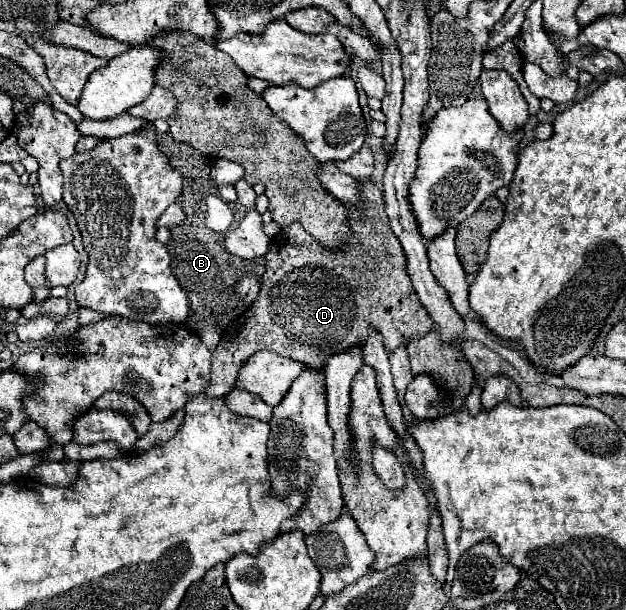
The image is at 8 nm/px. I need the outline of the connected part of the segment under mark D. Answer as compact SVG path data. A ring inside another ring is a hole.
M358 179L356 183L360 187L362 207L342 201L348 211L352 235L336 249L320 245L300 223L292 223L270 241L264 257L266 273L262 275L256 301L224 329L212 353L212 379L206 397L216 399L228 395L242 361L262 349L322 369L330 355L348 349L348 345L362 345L366 341L366 329L378 329L388 351L408 345L412 339L434 329L410 285L410 277L406 277L406 257L402 257L402 245L398 245L388 225L382 191L370 179Z

